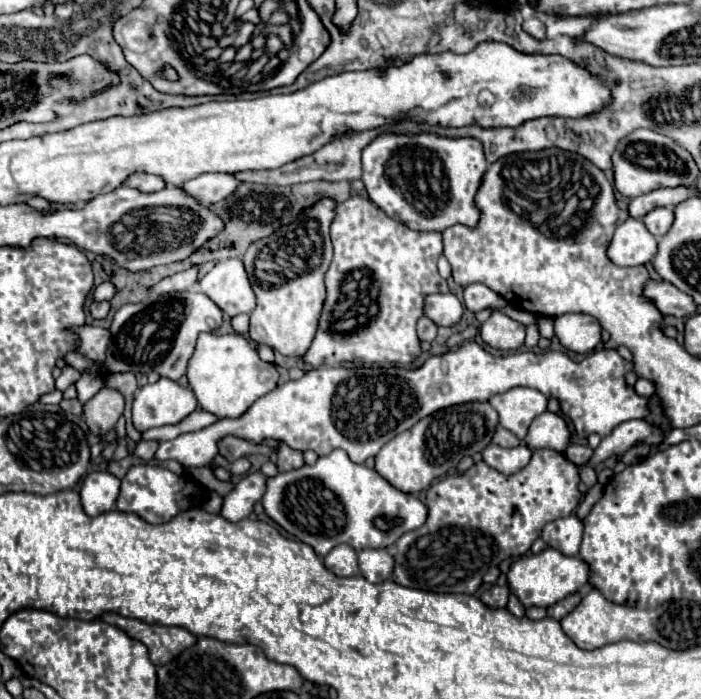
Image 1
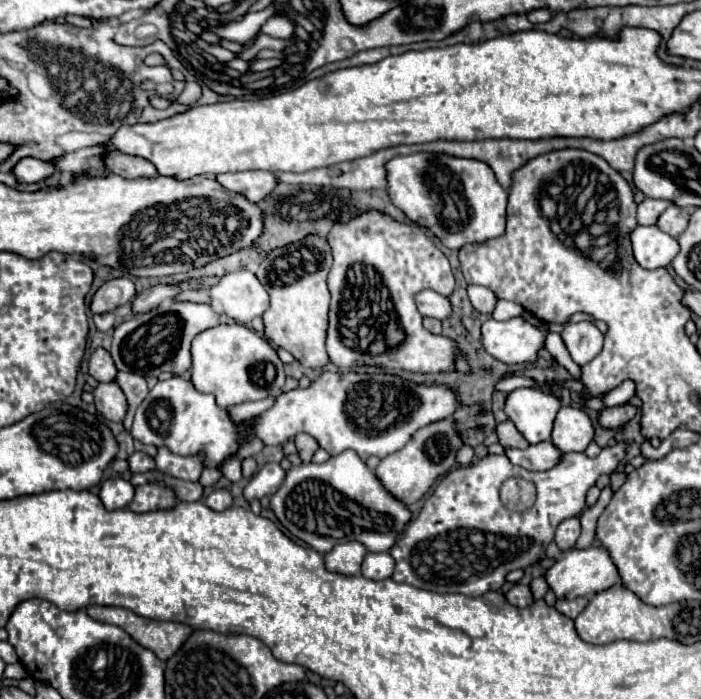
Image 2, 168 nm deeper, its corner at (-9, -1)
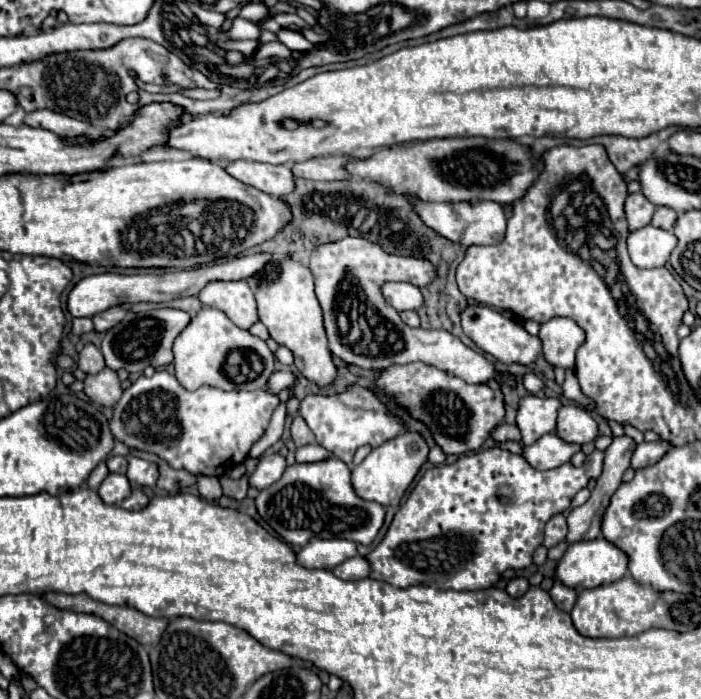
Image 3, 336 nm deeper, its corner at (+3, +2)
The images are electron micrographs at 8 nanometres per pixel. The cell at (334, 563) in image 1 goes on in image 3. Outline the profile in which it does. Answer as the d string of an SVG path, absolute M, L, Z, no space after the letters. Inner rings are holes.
M310 540L298 552L298 564L304 564L304 568L332 570L354 554L356 544L352 544L352 540Z

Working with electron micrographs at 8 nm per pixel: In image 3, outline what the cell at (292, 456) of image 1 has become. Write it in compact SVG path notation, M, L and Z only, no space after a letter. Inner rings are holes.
M296 416L296 418L294 418L290 432L292 432L292 440L294 440L296 448L300 448L300 446L306 446L306 444L314 444L312 430L310 430L310 428L304 424L304 420L302 420L300 416Z

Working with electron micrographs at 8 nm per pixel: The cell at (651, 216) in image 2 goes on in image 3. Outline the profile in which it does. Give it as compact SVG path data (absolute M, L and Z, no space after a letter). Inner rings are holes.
M638 192L638 194L628 194L624 210L626 210L626 218L628 218L628 224L630 224L630 230L638 230L638 228L644 228L646 224L650 224L652 212L654 212L654 204L646 196L642 196Z

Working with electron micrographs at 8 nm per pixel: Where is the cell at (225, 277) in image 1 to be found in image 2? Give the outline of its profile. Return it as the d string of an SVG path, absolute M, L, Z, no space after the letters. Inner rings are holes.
M240 269L234 273L226 273L218 285L210 289L210 297L222 305L222 311L232 317L236 323L248 325L254 317L260 317L268 309L268 293L256 279L256 275L248 269Z

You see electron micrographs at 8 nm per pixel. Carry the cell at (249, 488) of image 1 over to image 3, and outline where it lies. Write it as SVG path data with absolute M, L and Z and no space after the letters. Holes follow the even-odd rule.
M264 454L256 470L250 474L248 484L256 490L264 490L280 480L284 468L286 468L286 460L280 454Z

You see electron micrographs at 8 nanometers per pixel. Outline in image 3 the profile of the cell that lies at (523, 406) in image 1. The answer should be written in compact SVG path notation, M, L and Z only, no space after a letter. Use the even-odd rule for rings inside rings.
M524 396L518 402L516 426L522 432L522 444L534 444L540 436L554 432L556 428L556 414L560 408L560 400L556 398L542 398L542 396Z

